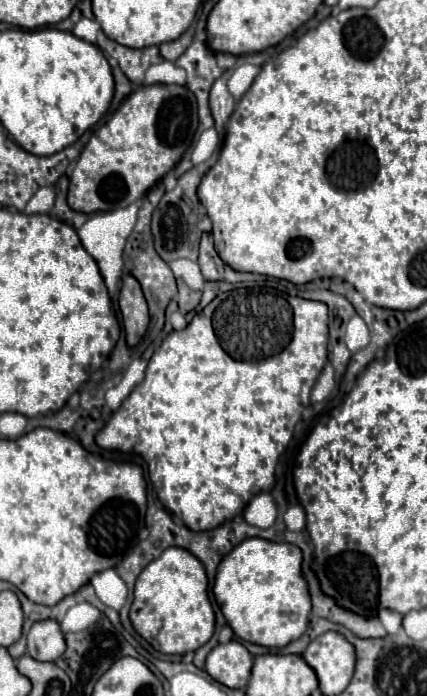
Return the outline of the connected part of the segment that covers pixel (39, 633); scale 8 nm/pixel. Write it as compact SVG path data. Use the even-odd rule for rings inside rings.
M46 619L34 623L28 633L28 655L38 661L56 661L66 651L64 633L60 623Z

